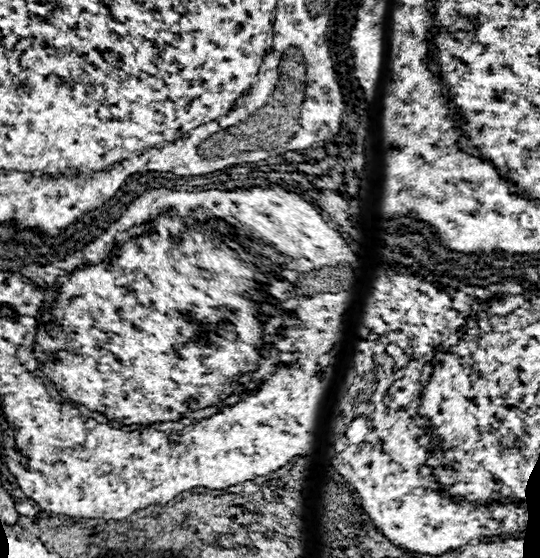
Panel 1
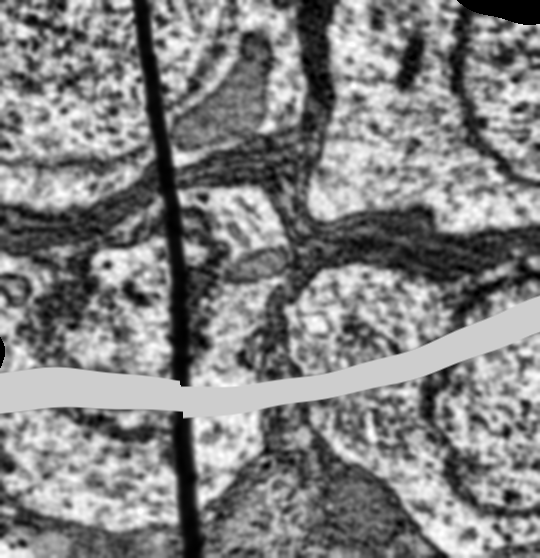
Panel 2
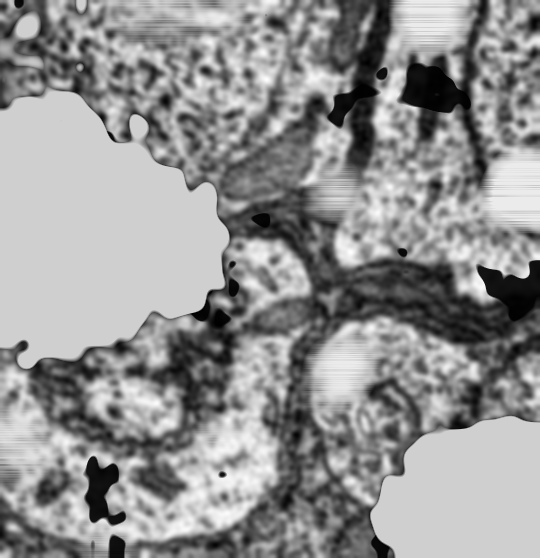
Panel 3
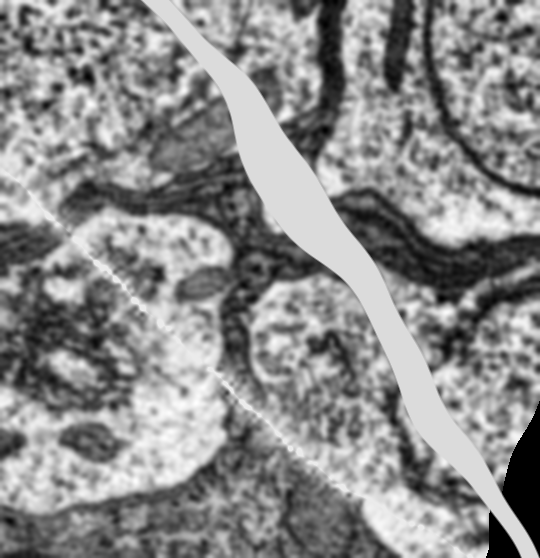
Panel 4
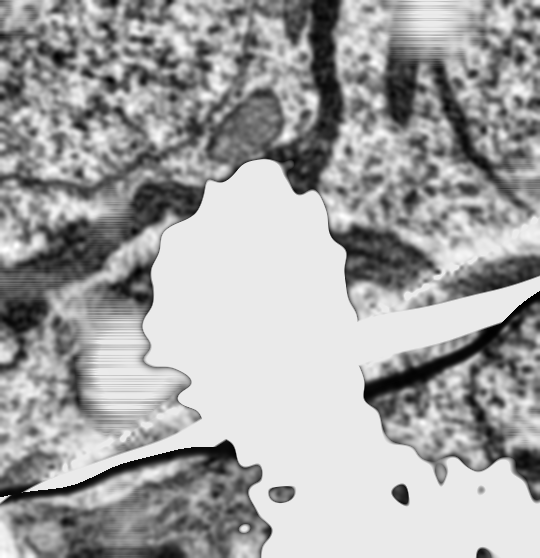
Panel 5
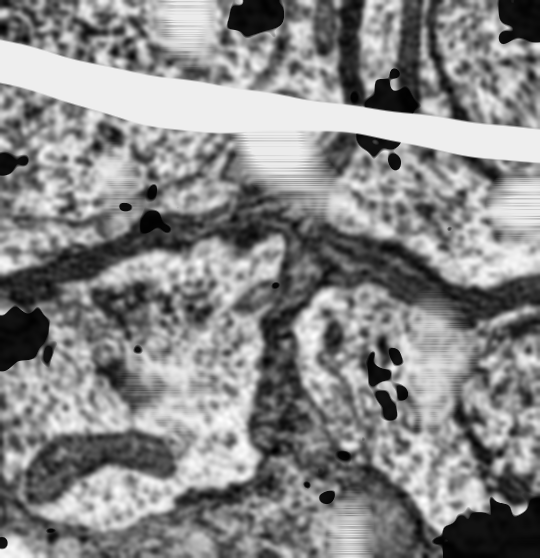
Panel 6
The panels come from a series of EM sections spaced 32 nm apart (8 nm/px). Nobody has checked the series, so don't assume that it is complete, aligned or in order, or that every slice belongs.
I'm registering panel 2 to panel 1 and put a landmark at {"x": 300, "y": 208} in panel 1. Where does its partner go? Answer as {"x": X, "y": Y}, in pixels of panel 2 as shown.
{"x": 262, "y": 194}

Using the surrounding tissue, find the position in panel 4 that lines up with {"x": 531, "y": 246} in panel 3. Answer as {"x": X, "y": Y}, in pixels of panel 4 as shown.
{"x": 495, "y": 187}

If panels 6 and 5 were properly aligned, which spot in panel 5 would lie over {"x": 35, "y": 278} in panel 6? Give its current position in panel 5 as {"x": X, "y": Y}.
{"x": 40, "y": 282}

